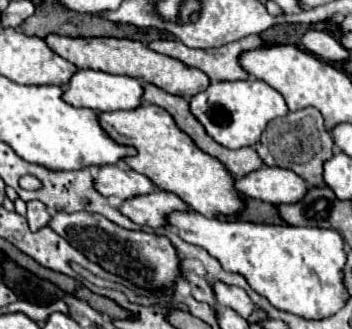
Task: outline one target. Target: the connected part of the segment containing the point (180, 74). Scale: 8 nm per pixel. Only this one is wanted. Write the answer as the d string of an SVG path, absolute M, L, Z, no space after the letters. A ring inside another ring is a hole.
M47 35L45 43L63 59L73 63L79 69L97 69L105 73L115 75L129 75L145 83L153 83L161 89L165 89L171 95L181 95L183 99L191 99L195 93L203 91L209 85L209 77L193 67L183 65L177 59L171 59L167 55L155 53L149 47L145 47L141 41L131 39L113 39L113 37L63 37L63 35Z

